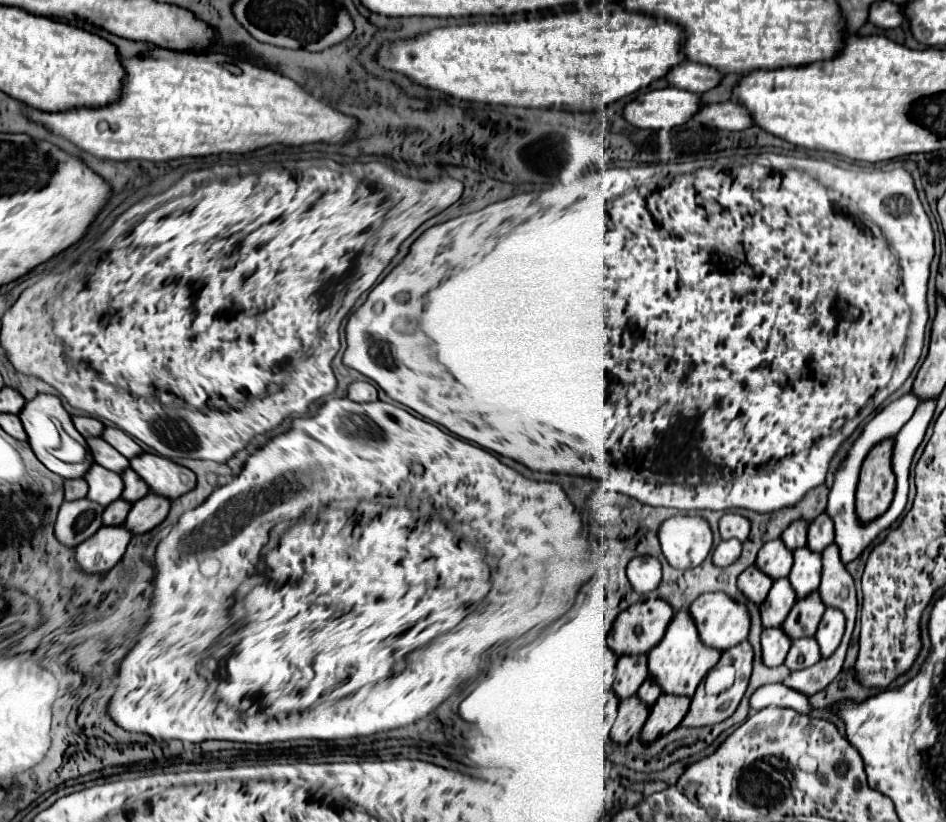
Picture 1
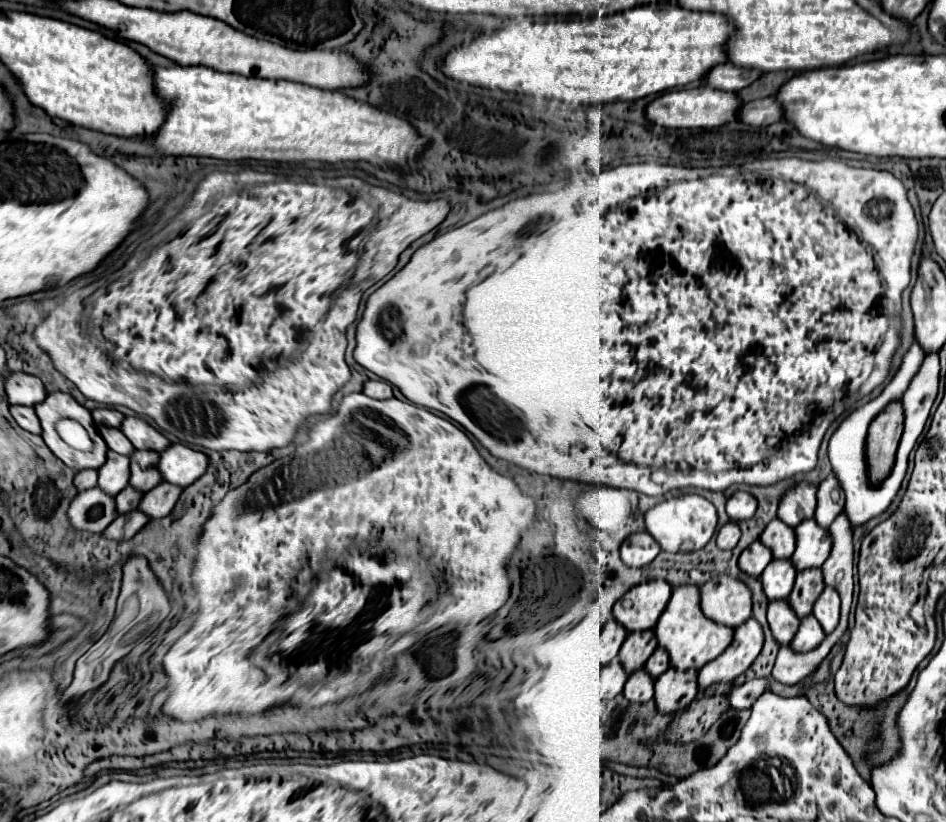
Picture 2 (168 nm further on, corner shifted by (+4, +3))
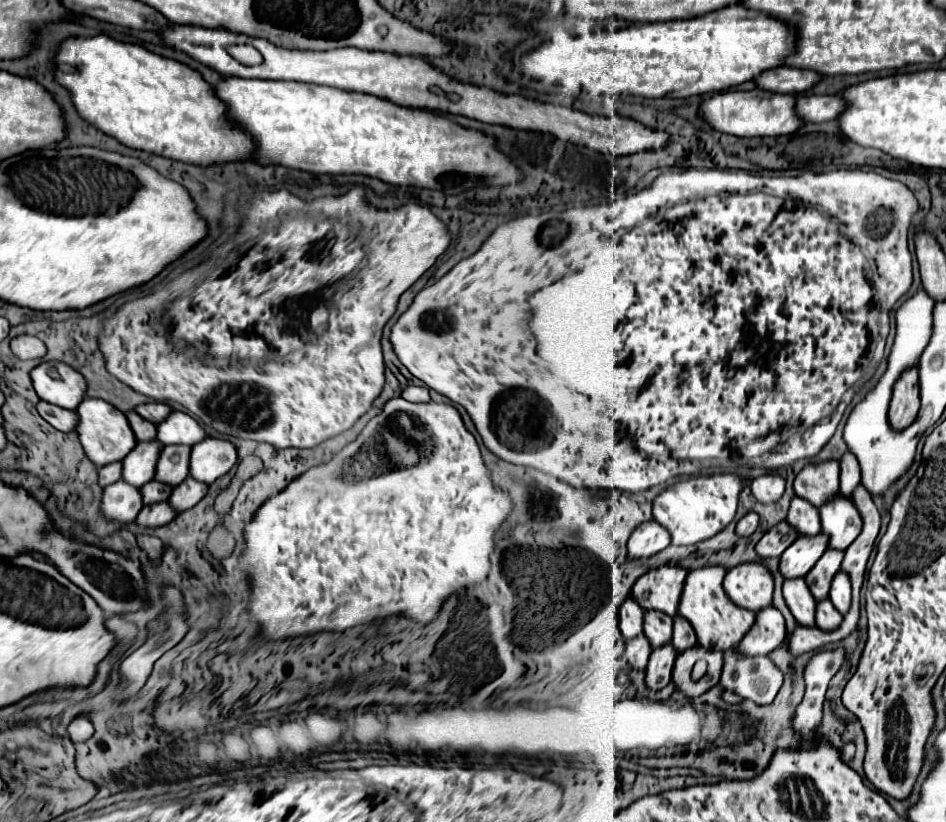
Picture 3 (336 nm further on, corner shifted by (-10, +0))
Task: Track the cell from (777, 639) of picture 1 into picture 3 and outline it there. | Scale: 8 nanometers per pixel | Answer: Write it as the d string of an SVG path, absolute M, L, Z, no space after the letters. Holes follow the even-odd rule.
M787 579L783 583L783 597L795 615L795 619L803 625L811 625L815 621L815 597L811 595L805 579Z

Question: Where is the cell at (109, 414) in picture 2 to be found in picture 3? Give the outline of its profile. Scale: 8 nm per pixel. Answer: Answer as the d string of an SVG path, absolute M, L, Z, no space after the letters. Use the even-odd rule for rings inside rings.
M145 403L145 405L139 405L135 411L139 411L141 417L145 417L145 419L161 423L163 417L167 417L171 413L171 407L167 403Z

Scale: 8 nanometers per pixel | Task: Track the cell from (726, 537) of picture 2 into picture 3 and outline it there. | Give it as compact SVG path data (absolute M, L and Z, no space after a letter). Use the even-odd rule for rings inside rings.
M747 513L743 519L739 519L739 523L737 523L739 537L749 537L757 529L757 523L759 523L759 515L757 513Z

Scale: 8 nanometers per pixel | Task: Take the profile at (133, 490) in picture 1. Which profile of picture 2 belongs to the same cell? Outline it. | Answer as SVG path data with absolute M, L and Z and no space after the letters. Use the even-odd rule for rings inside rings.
M135 450L131 454L131 478L129 486L139 492L147 492L161 482L161 474L157 470L157 452Z

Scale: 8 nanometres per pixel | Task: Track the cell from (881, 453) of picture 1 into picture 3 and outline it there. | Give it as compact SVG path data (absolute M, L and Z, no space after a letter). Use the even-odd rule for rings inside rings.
M917 365L905 369L893 385L889 423L893 429L905 429L919 413L919 373Z

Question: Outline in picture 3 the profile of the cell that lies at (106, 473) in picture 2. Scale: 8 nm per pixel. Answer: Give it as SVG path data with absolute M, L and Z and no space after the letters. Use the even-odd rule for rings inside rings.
M139 441L135 449L123 459L123 479L135 487L143 487L147 481L155 477L155 467L163 443L153 441Z

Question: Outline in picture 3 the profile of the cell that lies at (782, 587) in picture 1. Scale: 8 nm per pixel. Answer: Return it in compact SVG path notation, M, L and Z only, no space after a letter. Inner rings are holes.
M817 533L811 537L797 537L789 549L781 555L781 573L785 579L805 577L805 573L817 563L821 553L827 549L827 533Z

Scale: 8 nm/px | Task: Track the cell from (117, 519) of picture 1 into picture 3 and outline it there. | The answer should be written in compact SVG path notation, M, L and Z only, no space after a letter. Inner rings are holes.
M149 481L147 485L141 487L143 503L145 505L153 505L153 503L159 503L159 501L167 501L169 495L171 495L171 491L173 491L171 485L163 485L159 481Z

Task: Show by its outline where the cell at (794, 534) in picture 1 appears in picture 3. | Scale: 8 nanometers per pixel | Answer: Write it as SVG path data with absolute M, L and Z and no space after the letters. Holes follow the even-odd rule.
M823 461L817 465L805 465L795 477L795 495L821 507L839 491L839 461Z

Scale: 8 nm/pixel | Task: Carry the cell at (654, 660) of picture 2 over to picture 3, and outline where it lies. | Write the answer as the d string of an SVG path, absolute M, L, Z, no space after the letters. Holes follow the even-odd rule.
M675 615L673 621L675 621L675 623L673 623L673 639L671 639L671 641L673 641L675 649L681 653L683 649L689 649L691 645L697 643L697 635L695 635L691 623L689 623L685 617Z

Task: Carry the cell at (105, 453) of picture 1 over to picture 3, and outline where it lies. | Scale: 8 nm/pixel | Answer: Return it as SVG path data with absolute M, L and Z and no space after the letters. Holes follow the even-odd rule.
M129 411L129 413L127 413L127 419L129 419L129 423L131 423L131 429L133 429L137 441L151 441L151 439L157 437L157 425L155 425L153 421L143 419L143 417L141 417L139 413L135 413L135 411Z

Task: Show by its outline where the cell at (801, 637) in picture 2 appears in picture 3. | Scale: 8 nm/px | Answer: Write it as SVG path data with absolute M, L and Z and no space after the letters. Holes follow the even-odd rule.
M829 597L817 603L817 625L821 629L837 629L841 619L843 619L843 615L835 609L835 605L831 603Z

